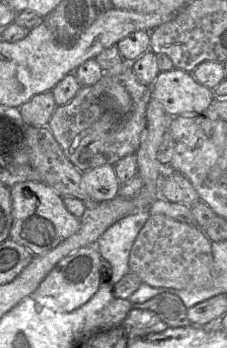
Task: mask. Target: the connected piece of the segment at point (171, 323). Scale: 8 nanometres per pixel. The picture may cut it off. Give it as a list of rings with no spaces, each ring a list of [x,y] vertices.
[[[161,293],[144,303],[132,304],[132,309],[149,310],[156,313],[168,327],[192,325],[187,316],[188,309],[174,293]]]

